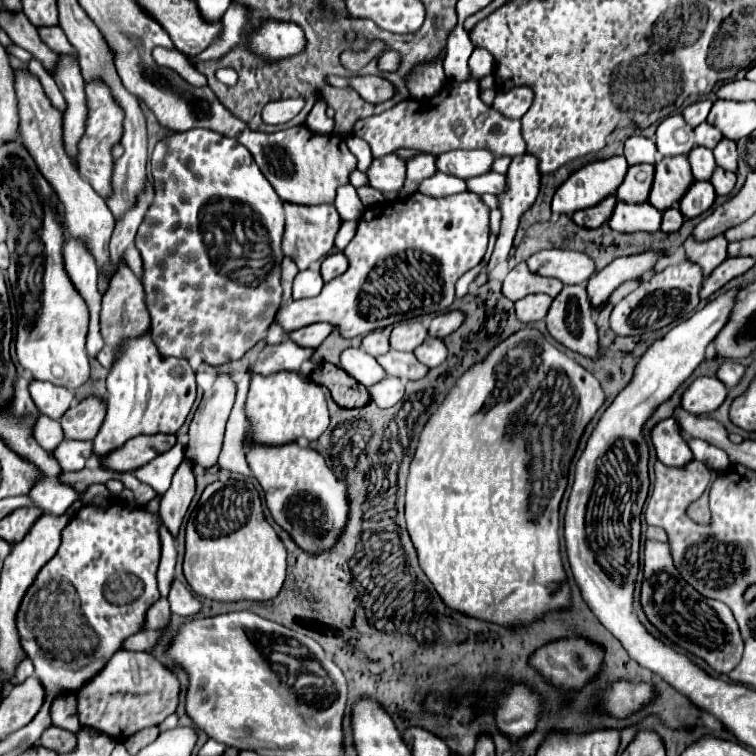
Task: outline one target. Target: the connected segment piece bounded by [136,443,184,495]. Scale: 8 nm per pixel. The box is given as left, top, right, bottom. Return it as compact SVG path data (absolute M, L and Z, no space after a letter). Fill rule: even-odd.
M176 443L168 453L158 455L154 461L150 461L148 465L144 465L144 469L140 469L138 473L142 477L136 477L140 483L152 487L158 495L166 493L166 489L170 487L170 479L178 467L178 463L182 461L182 445Z

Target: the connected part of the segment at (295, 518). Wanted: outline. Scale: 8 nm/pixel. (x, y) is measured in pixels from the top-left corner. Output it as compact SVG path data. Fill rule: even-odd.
M246 427L244 451L252 475L264 489L266 505L274 521L286 529L292 539L306 551L316 553L328 549L346 523L348 501L346 483L326 467L324 457L318 451L302 447L296 441L286 445L260 445L250 437L250 427Z

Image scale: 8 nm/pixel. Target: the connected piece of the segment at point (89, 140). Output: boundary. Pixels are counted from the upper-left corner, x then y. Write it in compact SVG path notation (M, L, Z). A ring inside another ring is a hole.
M92 79L84 83L88 117L86 117L86 131L78 143L78 167L82 177L92 185L92 189L100 197L110 197L112 193L112 173L114 173L114 155L112 147L122 139L122 121L124 113L122 107L114 101L112 89L102 79Z

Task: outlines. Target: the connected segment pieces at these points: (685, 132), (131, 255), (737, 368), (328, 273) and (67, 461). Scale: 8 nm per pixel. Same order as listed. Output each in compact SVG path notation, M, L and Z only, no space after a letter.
M680 113L670 115L656 129L656 145L662 157L688 155L696 147L694 131Z
M130 247L130 249L124 251L124 261L136 273L136 277L142 279L142 257L140 257L140 253L138 253L136 247Z
M726 361L720 369L718 369L718 379L726 385L726 387L736 387L740 383L740 379L744 379L744 373L746 369L740 365L740 363L732 363L732 361Z
M330 253L324 261L322 261L322 267L320 267L320 273L322 273L322 279L324 283L332 281L334 277L342 275L344 271L348 269L348 259L344 257L344 253Z
M66 439L56 447L52 455L58 459L62 471L80 471L86 467L88 457L92 455L92 443Z

